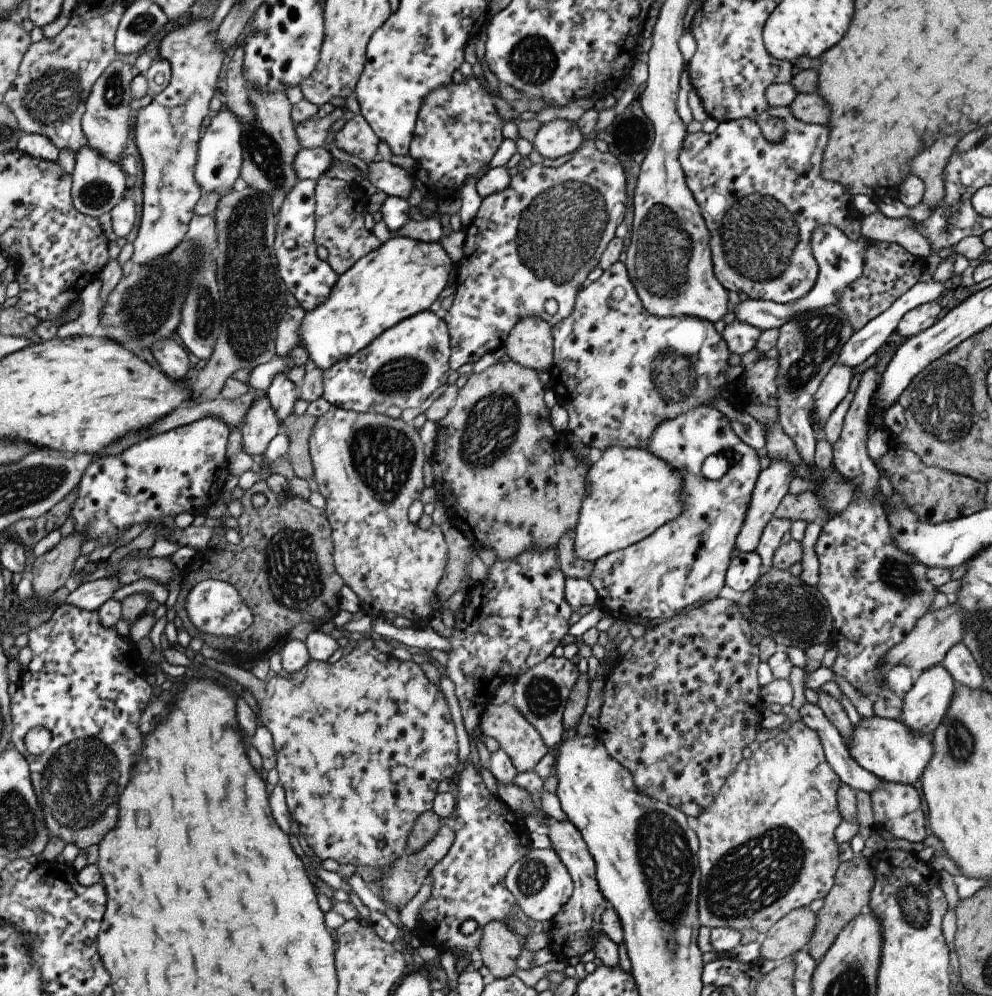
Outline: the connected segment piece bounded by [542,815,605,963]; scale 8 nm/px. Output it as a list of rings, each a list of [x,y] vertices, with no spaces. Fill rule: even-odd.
[[[545,815],[542,824],[547,828],[547,838],[552,849],[567,869],[572,880],[572,893],[567,902],[555,913],[551,920],[552,928],[547,935],[547,947],[551,949],[556,960],[574,962],[581,954],[591,950],[594,938],[600,932],[600,916],[604,911],[604,896],[599,890],[595,873],[594,860],[591,858],[587,845],[583,842],[580,832],[569,820],[555,820]]]

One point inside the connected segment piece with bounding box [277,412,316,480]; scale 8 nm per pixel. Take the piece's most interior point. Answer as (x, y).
(297, 428)

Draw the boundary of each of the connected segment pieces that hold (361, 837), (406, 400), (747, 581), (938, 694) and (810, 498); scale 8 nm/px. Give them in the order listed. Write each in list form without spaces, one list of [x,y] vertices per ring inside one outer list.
[[[357,636],[351,652],[340,660],[329,663],[327,661],[316,661],[309,659],[298,671],[291,674],[271,674],[268,678],[259,680],[251,674],[251,671],[238,667],[218,663],[213,659],[205,657],[208,668],[221,672],[229,678],[233,678],[239,684],[251,691],[253,698],[259,705],[257,721],[271,733],[272,745],[276,760],[275,770],[278,774],[279,784],[284,790],[285,804],[290,816],[294,832],[301,832],[309,848],[313,850],[315,857],[321,861],[329,858],[335,860],[338,865],[373,866],[373,868],[386,868],[395,859],[401,858],[406,845],[406,838],[415,822],[415,819],[425,811],[432,808],[432,800],[436,795],[437,784],[453,776],[460,768],[458,764],[458,750],[456,745],[456,732],[454,724],[449,715],[449,706],[439,685],[431,683],[421,667],[415,662],[399,661],[387,653],[381,653],[375,649],[373,640]]]
[[[427,309],[400,320],[365,348],[322,370],[321,397],[331,408],[358,413],[384,414],[389,406],[417,409],[427,396],[449,382],[449,355],[446,324],[435,309]]]
[[[755,551],[733,556],[724,572],[724,584],[735,592],[745,592],[760,577],[759,566],[760,558]]]
[[[941,664],[929,667],[913,680],[909,690],[902,696],[902,711],[899,721],[917,735],[930,735],[937,728],[939,721],[943,720],[953,693],[954,680],[945,667]]]
[[[804,491],[796,495],[785,493],[785,496],[775,508],[773,517],[776,519],[805,520],[805,522],[819,521],[823,523],[831,516],[815,498],[814,492]]]

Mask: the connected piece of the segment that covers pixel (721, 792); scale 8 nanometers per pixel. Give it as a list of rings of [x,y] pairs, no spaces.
[[[801,721],[791,723],[787,729],[780,729],[776,736],[760,743],[759,747],[751,753],[750,758],[741,759],[735,765],[730,775],[719,787],[714,800],[698,814],[695,820],[697,828],[695,828],[694,833],[698,840],[697,858],[700,872],[697,895],[697,916],[700,926],[707,926],[710,929],[717,927],[732,928],[739,932],[742,932],[744,928],[755,928],[761,936],[790,910],[799,907],[807,908],[810,902],[817,900],[817,898],[823,898],[829,892],[834,883],[834,874],[840,863],[837,857],[837,843],[833,839],[833,830],[842,820],[836,799],[836,790],[839,783],[839,777],[827,764],[817,733]]]

